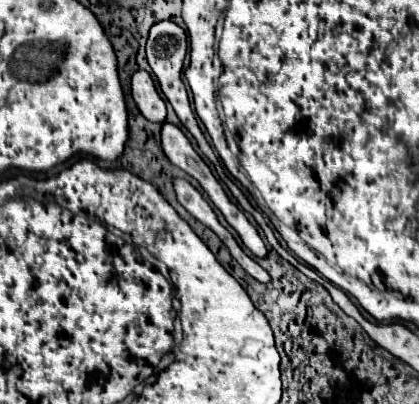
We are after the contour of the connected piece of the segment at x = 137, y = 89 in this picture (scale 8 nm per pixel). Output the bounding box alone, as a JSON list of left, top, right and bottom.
[131,71,165,123]

